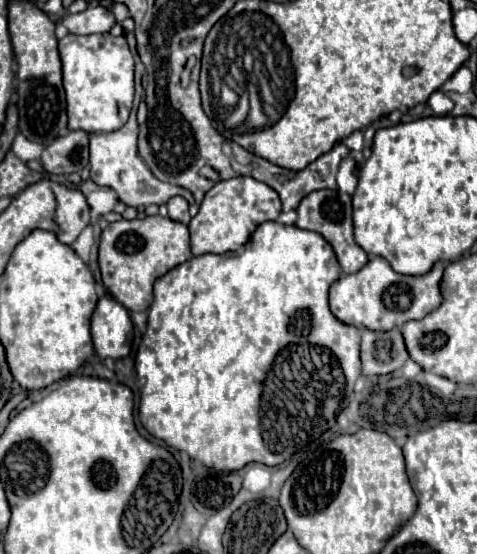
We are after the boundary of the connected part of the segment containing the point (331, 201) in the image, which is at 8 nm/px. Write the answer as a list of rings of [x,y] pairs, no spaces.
[[[315,190],[311,194],[307,194],[297,208],[297,228],[303,230],[313,230],[317,234],[321,234],[335,250],[339,266],[343,270],[343,274],[353,274],[359,268],[363,268],[367,264],[367,254],[363,252],[361,246],[357,246],[357,242],[353,240],[353,220],[351,220],[351,196],[343,194],[339,190]]]

